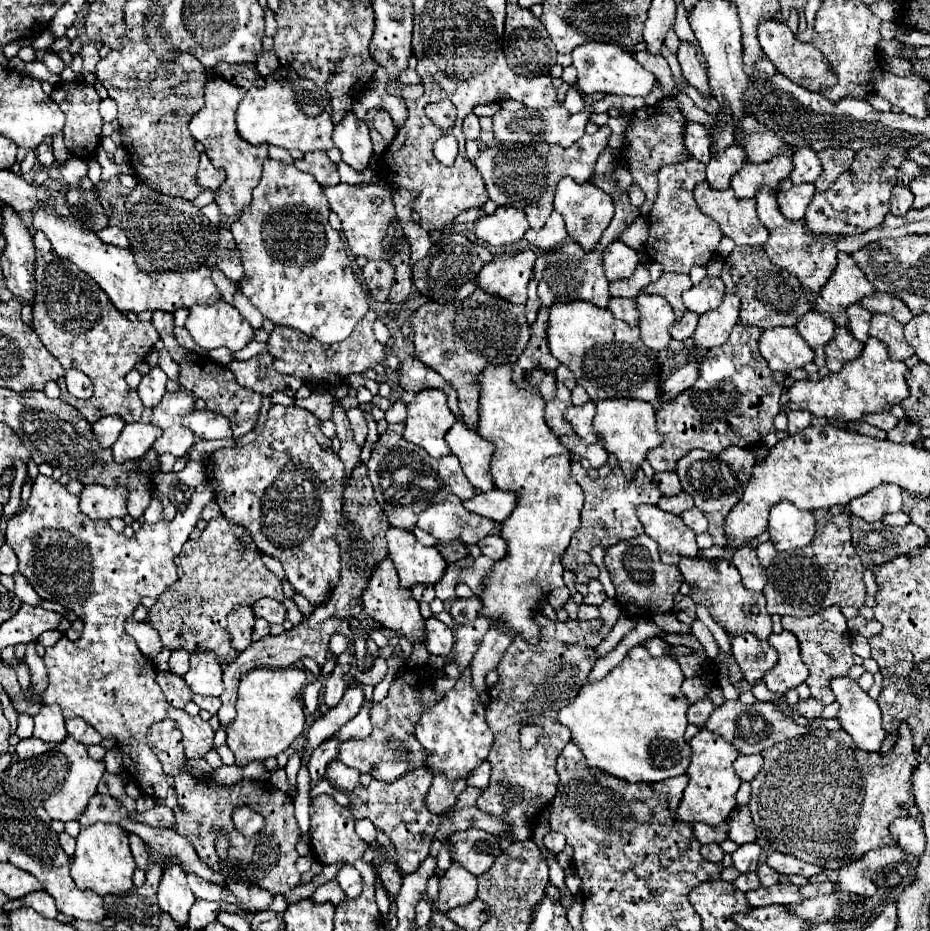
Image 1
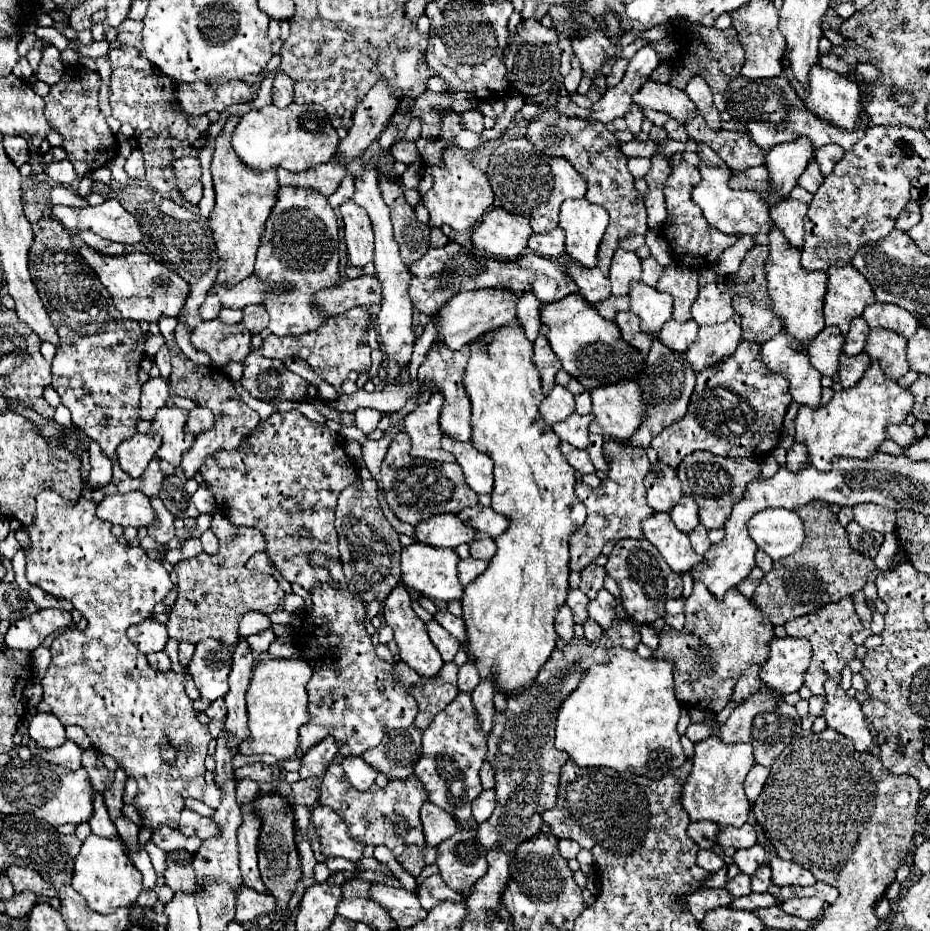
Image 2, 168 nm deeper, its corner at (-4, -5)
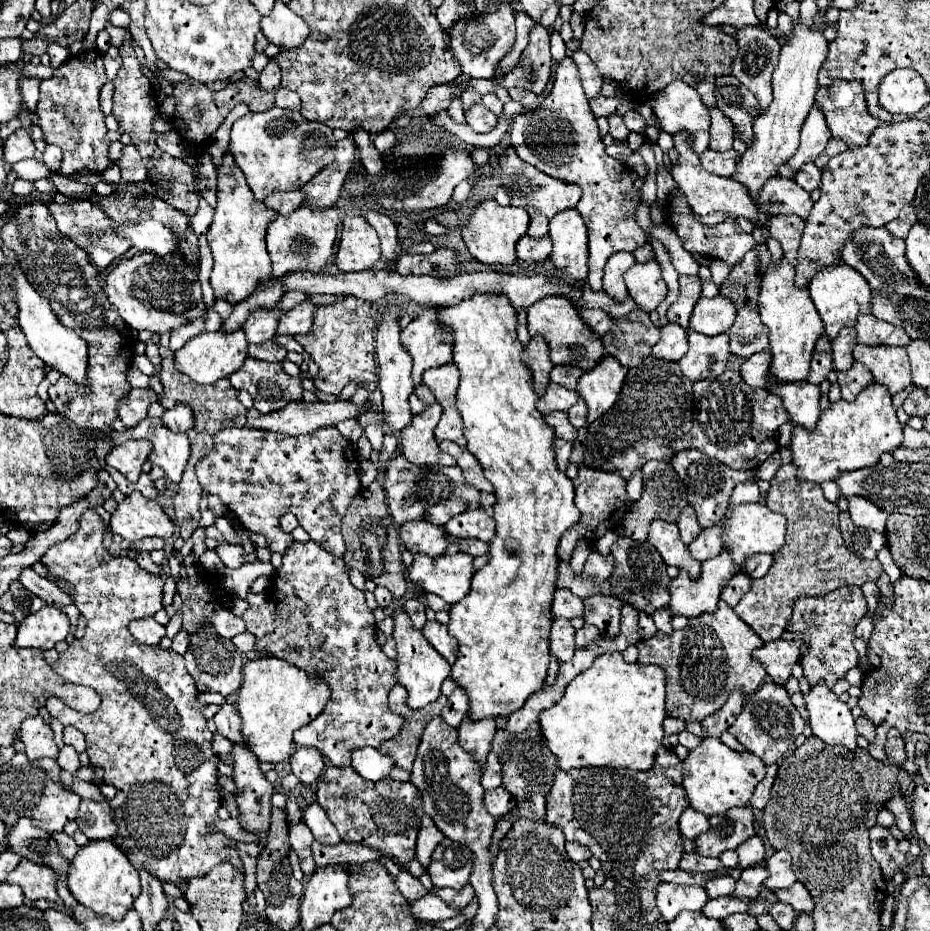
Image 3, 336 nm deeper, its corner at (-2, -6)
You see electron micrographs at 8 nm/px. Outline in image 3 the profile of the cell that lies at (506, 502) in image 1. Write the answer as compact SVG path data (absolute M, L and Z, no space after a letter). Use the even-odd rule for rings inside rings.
M465 510L463 514L457 514L445 524L447 534L457 538L479 538L485 542L491 542L495 536L495 520L479 510Z

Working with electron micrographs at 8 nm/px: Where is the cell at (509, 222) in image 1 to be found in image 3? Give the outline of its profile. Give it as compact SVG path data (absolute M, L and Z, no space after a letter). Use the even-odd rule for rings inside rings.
M485 200L479 204L477 212L469 218L467 226L463 228L463 240L469 248L471 256L485 264L503 264L511 266L517 260L515 244L521 236L527 234L529 228L529 214L523 208L503 208L495 200Z

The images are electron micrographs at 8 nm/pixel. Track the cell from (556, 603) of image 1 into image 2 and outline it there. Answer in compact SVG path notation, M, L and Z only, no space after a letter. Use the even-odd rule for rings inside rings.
M563 605L561 609L559 609L559 613L557 613L557 617L555 617L555 629L557 629L557 635L565 641L565 643L569 643L571 639L573 639L573 613L571 613L571 609L567 607L567 605Z

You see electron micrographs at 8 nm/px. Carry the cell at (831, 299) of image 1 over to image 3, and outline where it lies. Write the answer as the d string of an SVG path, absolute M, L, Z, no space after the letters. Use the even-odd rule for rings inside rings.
M839 264L835 268L825 268L815 274L815 278L809 282L809 292L815 302L815 308L825 324L825 334L833 340L841 328L855 326L859 312L871 312L871 288L867 280L857 272L851 270L847 264Z

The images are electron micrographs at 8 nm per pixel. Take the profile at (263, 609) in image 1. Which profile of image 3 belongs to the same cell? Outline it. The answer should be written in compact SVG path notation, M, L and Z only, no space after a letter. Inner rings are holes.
M219 608L215 612L215 618L211 618L211 624L215 626L217 634L223 636L223 638L227 638L227 640L231 640L237 634L241 634L241 632L247 630L245 622L239 616L235 616L231 610L227 610L227 608Z

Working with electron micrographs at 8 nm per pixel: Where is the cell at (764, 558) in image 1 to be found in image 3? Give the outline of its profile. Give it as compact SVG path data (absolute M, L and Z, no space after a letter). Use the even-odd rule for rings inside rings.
M753 554L747 558L745 572L751 574L753 578L761 578L767 574L771 562L773 562L773 556L769 556L769 554Z

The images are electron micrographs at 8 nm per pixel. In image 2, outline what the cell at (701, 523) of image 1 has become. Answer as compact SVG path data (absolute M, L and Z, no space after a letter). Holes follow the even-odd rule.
M697 525L697 529L689 535L689 539L691 539L693 549L695 549L699 555L705 555L707 549L711 547L711 541L709 541L709 537L707 537L707 529L705 529L703 525Z

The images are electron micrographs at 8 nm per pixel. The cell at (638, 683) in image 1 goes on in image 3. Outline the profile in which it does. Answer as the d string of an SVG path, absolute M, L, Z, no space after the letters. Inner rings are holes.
M613 652L595 658L591 668L571 680L565 696L543 710L541 732L565 772L587 766L651 770L665 736L665 718L665 670L639 662L627 664L621 652Z

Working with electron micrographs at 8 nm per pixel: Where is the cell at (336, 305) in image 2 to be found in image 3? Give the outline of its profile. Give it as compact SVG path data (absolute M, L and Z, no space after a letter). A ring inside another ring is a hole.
M311 300L301 302L299 306L295 306L293 310L289 310L287 314L281 316L277 334L287 334L287 336L295 336L295 334L307 334L313 326L313 316L315 316L317 304L313 304Z

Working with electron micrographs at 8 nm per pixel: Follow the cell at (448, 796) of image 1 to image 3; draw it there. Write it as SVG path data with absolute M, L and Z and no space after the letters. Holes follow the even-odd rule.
M425 814L421 820L421 828L419 828L419 836L417 836L417 852L415 858L423 864L429 866L431 862L431 854L435 850L435 846L445 840L445 836L441 834L441 830L435 826L435 822L431 822L431 818Z

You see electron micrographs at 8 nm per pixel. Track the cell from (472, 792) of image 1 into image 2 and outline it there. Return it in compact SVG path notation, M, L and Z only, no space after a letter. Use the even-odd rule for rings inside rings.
M495 789L481 791L481 795L473 801L473 817L477 819L477 823L487 821L493 809L495 809Z

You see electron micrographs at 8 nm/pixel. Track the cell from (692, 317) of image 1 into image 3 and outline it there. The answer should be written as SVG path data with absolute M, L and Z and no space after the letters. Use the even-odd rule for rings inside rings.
M667 322L661 328L661 340L653 346L653 356L663 360L679 360L683 354L687 354L687 328Z

